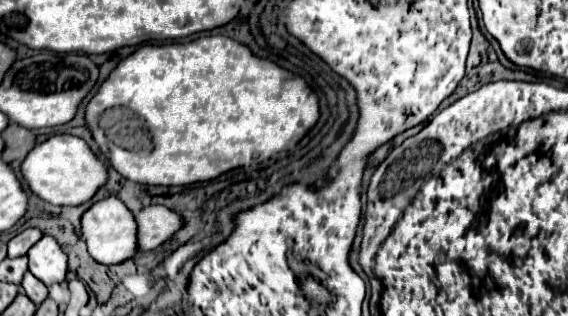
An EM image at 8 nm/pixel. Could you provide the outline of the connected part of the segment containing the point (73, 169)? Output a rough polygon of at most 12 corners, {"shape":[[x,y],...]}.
{"shape":[[56,134],[20,162],[32,194],[82,204],[106,166],[82,138]]}

